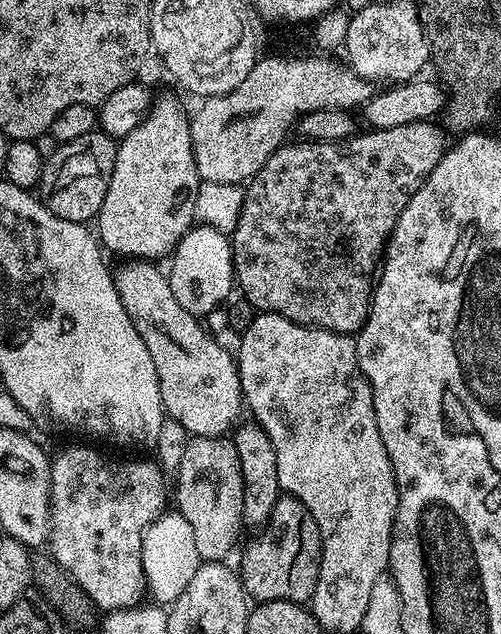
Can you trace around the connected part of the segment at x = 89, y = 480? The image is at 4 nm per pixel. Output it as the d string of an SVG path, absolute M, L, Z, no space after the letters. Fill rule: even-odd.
M64 448L56 457L51 457L50 467L52 490L47 543L52 544L52 559L60 563L97 609L118 612L141 607L149 591L142 562L144 532L166 508L164 476L159 466L148 460L111 460L92 448Z

